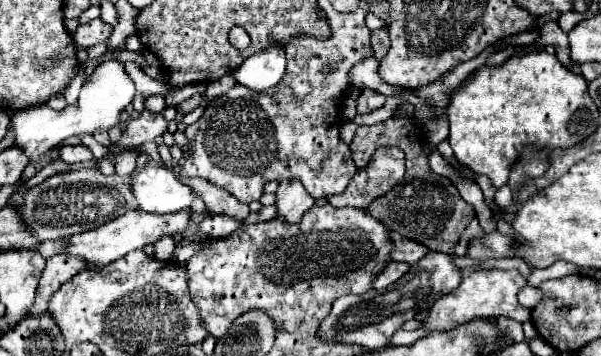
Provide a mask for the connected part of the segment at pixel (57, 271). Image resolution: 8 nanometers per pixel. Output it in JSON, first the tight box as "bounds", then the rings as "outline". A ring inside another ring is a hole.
{"bounds":[27,253,87,315],"outline":[[[57,253],[47,259],[47,267],[43,269],[43,275],[39,279],[39,287],[35,293],[35,303],[27,315],[39,315],[39,311],[47,311],[47,303],[51,295],[75,273],[87,269],[87,263],[83,259],[71,259],[71,255]]]}

